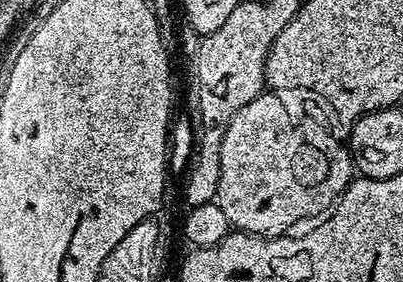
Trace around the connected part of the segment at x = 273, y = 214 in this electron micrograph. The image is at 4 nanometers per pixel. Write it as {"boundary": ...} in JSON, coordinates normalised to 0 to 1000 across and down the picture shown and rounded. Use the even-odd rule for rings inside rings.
{"boundary":[[[672,319],[655,323],[653,337],[628,348],[618,376],[598,376],[598,390],[588,390],[563,436],[543,535],[548,645],[538,645],[533,691],[576,812],[665,844],[720,826],[730,794],[769,766],[799,770],[849,699],[886,610],[871,564],[871,528],[854,500],[849,511],[806,443],[762,411],[730,411],[692,340],[700,337]]]}

